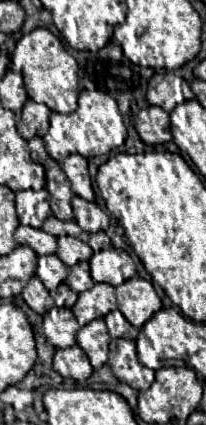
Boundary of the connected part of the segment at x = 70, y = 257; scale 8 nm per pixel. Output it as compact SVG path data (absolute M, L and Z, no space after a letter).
M60 236L60 238L58 238L58 252L56 252L56 256L70 268L70 266L74 266L76 262L90 260L92 248L90 248L84 240L80 240L80 238Z

